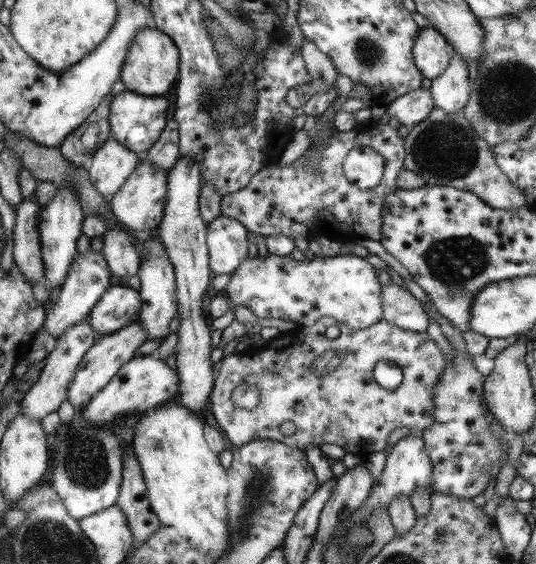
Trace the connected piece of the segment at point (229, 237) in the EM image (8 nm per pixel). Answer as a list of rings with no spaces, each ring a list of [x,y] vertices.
[[[218,216],[207,223],[207,266],[213,276],[232,273],[247,256],[247,229],[235,219]]]

